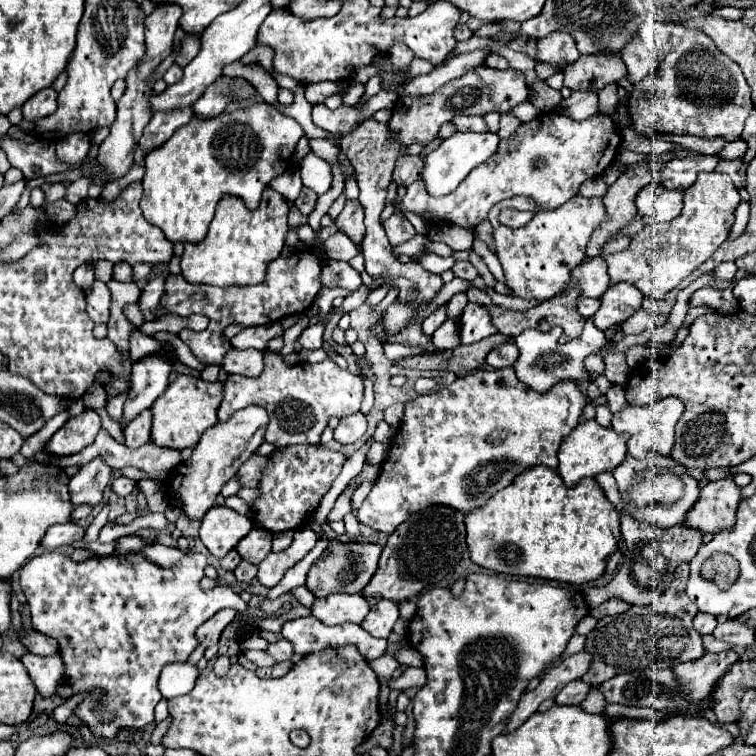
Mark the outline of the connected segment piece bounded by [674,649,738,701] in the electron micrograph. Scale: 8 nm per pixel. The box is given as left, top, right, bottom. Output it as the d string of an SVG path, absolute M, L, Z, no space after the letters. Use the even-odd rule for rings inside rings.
M728 649L720 653L704 653L698 661L686 661L674 667L674 675L678 675L678 681L684 687L684 695L690 699L706 699L718 679L728 671L730 665L738 661L738 651Z

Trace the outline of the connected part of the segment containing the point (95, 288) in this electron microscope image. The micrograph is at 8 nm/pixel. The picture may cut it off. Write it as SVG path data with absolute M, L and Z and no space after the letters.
M94 281L92 285L92 293L86 297L86 309L88 309L88 315L94 319L94 323L100 323L100 321L108 321L108 315L110 315L110 291L104 283L100 281Z

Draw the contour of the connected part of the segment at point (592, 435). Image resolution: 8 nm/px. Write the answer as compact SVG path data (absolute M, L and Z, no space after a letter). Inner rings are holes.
M596 419L592 421L584 421L580 423L568 439L564 439L558 459L558 473L564 479L566 487L574 487L580 479L584 477L594 477L600 471L612 471L616 465L620 465L626 457L626 439L622 439L622 435L618 435L612 427L602 427Z

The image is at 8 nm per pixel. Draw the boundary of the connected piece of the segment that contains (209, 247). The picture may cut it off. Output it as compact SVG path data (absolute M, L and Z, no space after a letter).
M270 185L264 189L260 205L254 211L250 211L236 195L222 195L208 235L198 243L184 243L182 275L190 283L206 283L216 287L260 283L264 279L266 265L280 255L286 233L288 203Z

